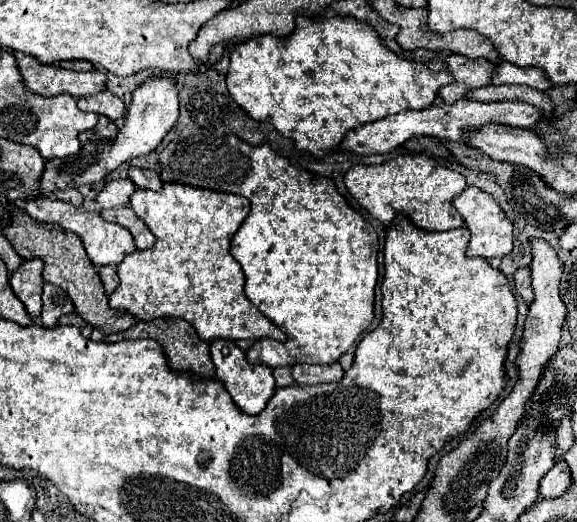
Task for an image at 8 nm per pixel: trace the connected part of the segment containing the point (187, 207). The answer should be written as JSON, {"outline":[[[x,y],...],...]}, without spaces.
{"outline":[[[166,182],[160,192],[138,188],[130,196],[130,206],[152,230],[152,234],[156,234],[156,244],[148,250],[134,250],[132,254],[126,254],[124,260],[118,264],[116,270],[120,276],[120,284],[108,296],[112,308],[124,308],[132,312],[138,320],[154,320],[160,316],[184,318],[206,342],[212,342],[216,338],[260,340],[264,336],[284,340],[282,330],[278,330],[268,318],[264,318],[260,310],[256,310],[256,306],[244,296],[242,268],[228,250],[232,236],[248,216],[250,202],[246,198],[206,188],[194,188],[178,182]]]}

